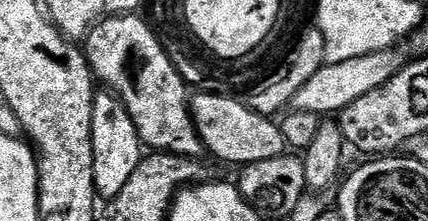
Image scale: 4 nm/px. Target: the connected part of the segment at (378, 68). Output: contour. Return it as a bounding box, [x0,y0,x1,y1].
[294,49,405,115]

